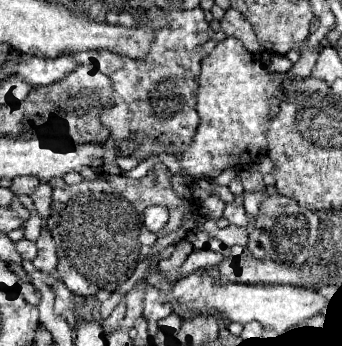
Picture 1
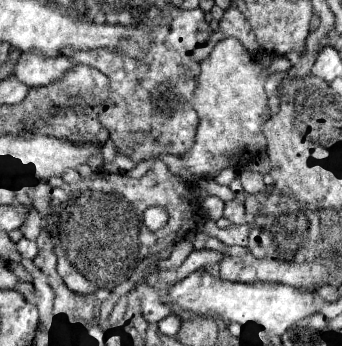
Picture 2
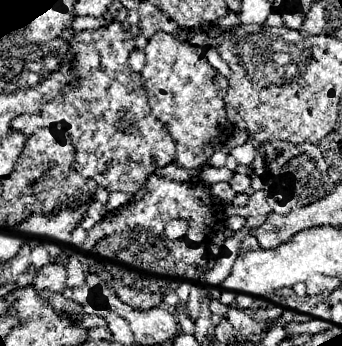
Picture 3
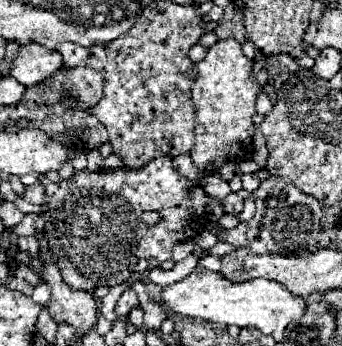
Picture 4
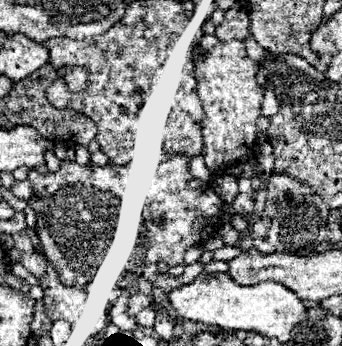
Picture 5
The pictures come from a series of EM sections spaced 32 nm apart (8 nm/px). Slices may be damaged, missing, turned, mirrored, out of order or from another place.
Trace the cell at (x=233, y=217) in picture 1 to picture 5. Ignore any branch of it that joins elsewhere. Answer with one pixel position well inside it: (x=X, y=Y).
(x=243, y=206)

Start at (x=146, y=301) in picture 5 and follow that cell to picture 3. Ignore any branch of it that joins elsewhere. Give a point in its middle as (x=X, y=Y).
(x=194, y=303)

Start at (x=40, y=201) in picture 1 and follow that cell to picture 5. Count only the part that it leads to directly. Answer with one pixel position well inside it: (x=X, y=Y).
(x=23, y=191)

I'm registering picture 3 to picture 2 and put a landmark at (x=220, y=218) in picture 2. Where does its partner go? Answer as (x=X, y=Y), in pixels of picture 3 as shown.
(x=233, y=198)

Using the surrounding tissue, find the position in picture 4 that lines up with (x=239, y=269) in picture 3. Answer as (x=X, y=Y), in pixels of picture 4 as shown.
(x=191, y=282)

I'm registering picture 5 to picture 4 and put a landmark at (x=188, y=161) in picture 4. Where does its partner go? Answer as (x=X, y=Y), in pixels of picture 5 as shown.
(x=198, y=165)

